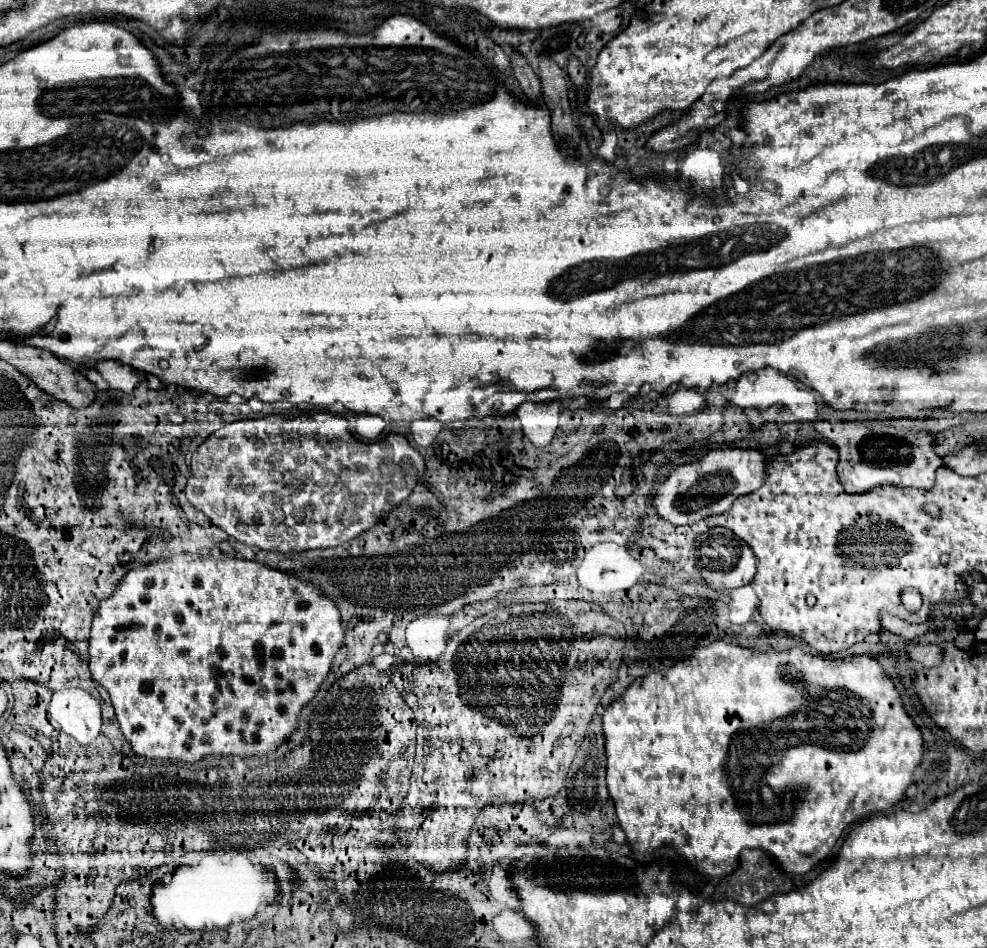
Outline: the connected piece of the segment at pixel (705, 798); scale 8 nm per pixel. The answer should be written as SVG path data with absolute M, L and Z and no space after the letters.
M716 640L704 648L694 650L690 658L666 668L658 674L648 674L632 682L630 688L608 706L604 718L604 736L606 736L606 756L608 770L606 782L610 796L616 806L620 828L626 832L626 840L634 850L648 854L664 844L670 844L694 872L706 878L728 876L722 872L734 872L738 866L738 854L744 848L758 848L772 856L772 860L786 874L806 874L808 870L820 865L830 854L830 850L840 840L840 834L854 822L864 820L868 814L884 812L898 802L902 802L914 768L922 760L922 734L902 708L902 700L892 684L892 680L882 672L878 660L870 656L854 656L840 660L830 660L822 656L812 656L800 648L776 652L776 650L748 650L724 640Z

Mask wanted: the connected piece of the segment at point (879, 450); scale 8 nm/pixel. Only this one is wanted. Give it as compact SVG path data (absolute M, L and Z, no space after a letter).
M818 422L816 430L838 448L838 478L848 494L870 492L878 486L894 488L932 488L934 472L940 468L942 458L934 450L934 438L924 432L896 430L886 424L864 422Z

